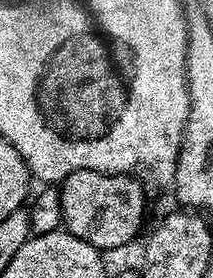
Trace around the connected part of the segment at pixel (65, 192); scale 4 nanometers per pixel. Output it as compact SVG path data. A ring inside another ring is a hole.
M90 169L67 174L59 185L64 232L102 251L127 244L145 221L145 189L136 180L136 176L128 173L100 173Z

